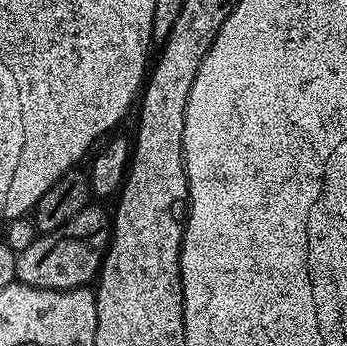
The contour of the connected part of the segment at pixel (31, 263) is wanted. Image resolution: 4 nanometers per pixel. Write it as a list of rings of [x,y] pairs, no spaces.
[[[89,204],[73,220],[69,220],[52,234],[39,234],[25,252],[17,255],[16,279],[27,286],[42,290],[77,290],[96,281],[103,257],[111,244],[112,219],[95,204]]]

